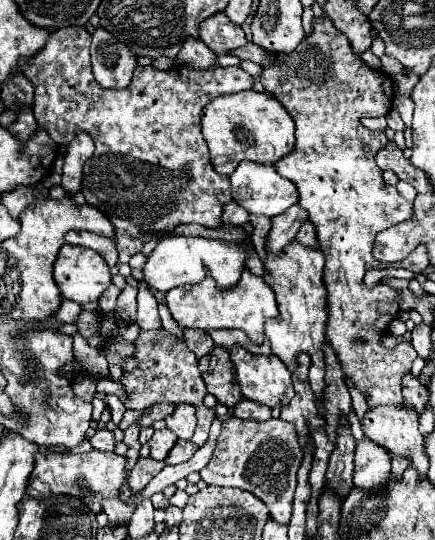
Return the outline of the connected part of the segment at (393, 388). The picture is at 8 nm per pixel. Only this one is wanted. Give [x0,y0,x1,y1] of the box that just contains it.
[261,18,417,408]

